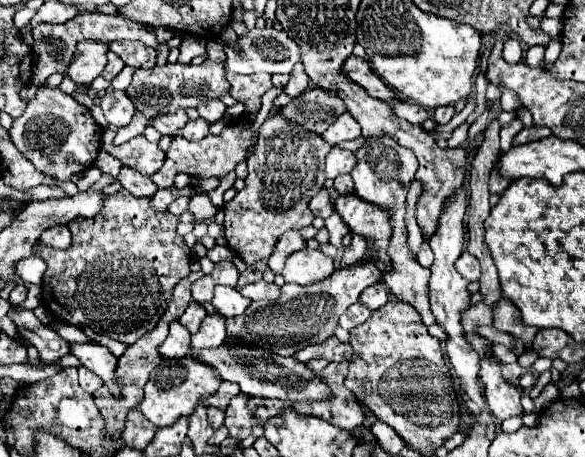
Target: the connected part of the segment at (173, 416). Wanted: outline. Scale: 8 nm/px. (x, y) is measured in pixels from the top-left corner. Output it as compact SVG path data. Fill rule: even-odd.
M182 358L182 360L164 360L160 366L156 366L150 374L148 384L144 386L144 398L140 404L140 412L150 420L156 428L172 426L180 416L190 416L198 404L200 398L208 398L216 392L220 384L220 376L206 364Z

